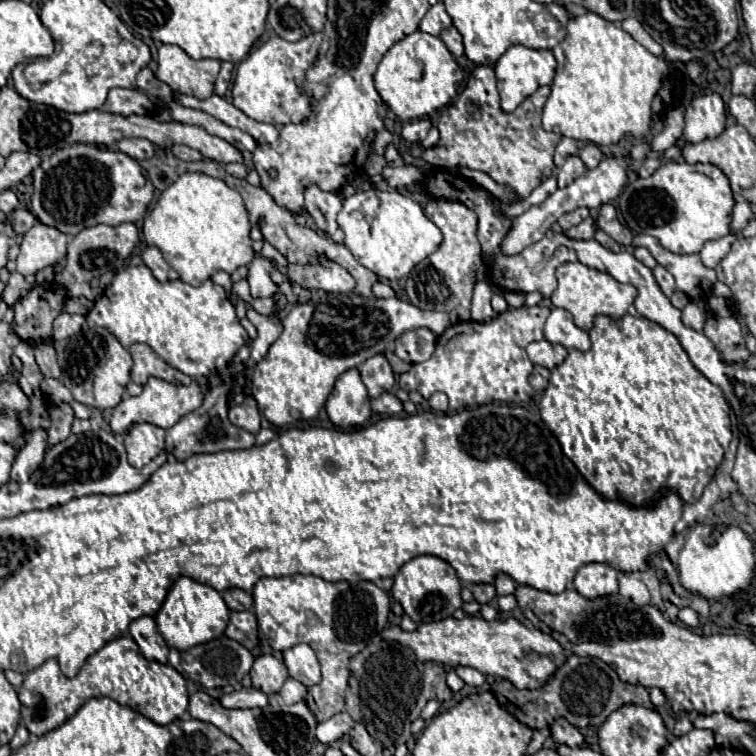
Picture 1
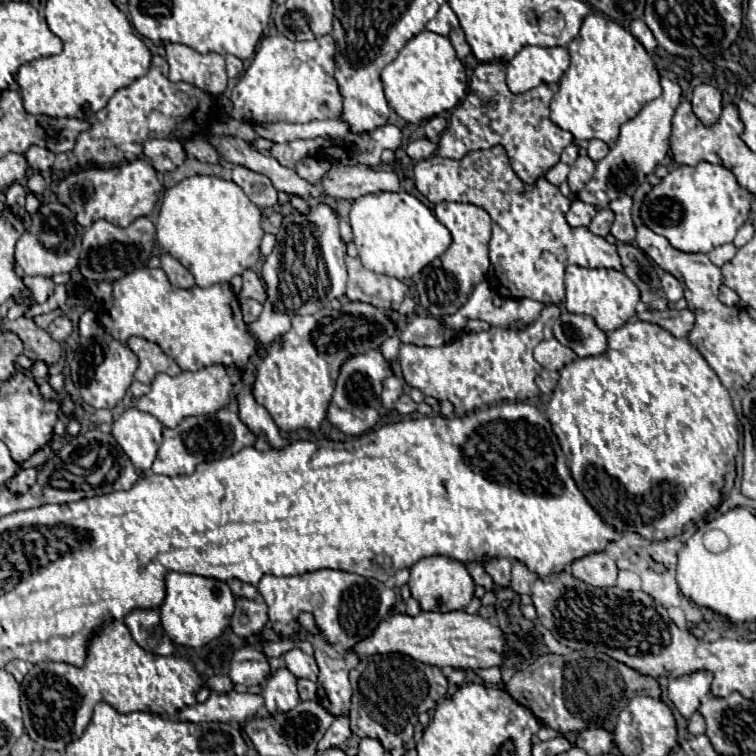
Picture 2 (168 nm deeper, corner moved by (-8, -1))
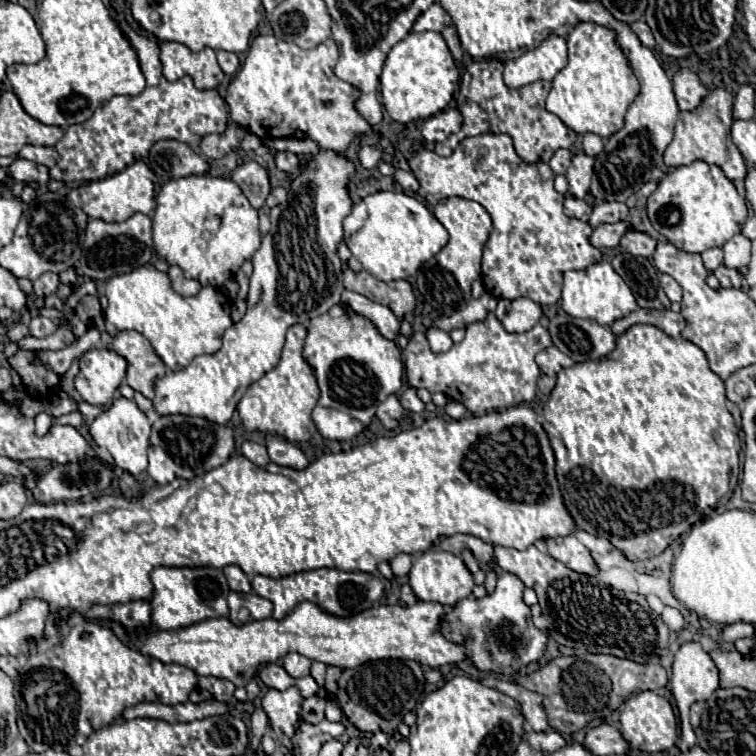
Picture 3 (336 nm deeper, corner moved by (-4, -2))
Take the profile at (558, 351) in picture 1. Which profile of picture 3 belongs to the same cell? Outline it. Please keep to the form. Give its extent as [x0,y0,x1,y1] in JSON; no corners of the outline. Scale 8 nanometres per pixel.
[535,345,573,375]

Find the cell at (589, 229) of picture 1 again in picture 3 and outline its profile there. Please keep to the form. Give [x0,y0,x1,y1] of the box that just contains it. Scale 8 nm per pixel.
[589,203,627,227]

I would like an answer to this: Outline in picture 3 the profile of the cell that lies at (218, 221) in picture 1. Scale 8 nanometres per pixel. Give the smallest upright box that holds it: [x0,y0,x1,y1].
[153,175,261,287]

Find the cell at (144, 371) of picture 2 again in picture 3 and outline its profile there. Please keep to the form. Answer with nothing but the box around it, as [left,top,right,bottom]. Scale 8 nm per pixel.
[113,331,167,399]

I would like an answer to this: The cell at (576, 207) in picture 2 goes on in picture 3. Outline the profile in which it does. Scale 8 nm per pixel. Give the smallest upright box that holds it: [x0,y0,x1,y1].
[565,195,591,221]

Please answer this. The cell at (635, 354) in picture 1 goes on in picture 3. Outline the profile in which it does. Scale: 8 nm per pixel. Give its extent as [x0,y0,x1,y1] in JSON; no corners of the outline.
[542,325,741,559]

